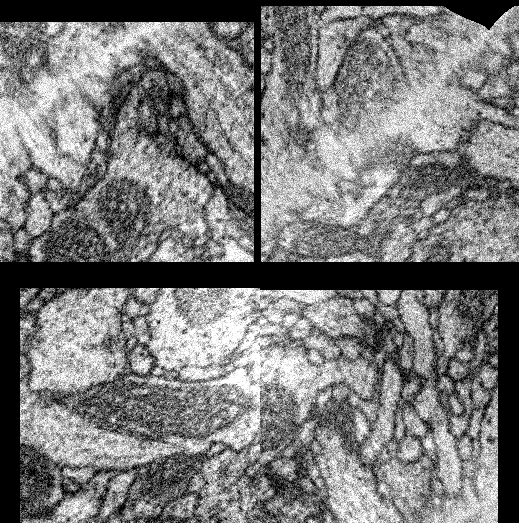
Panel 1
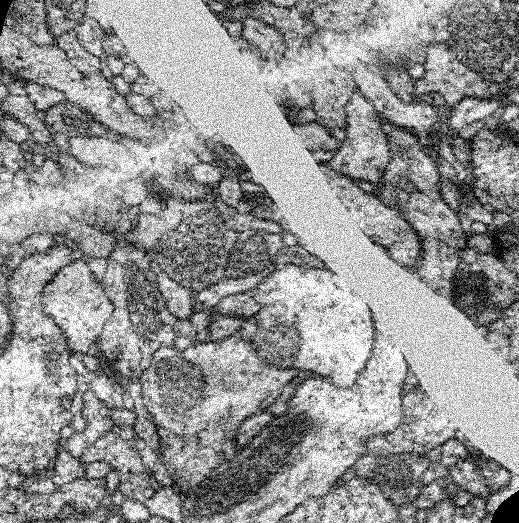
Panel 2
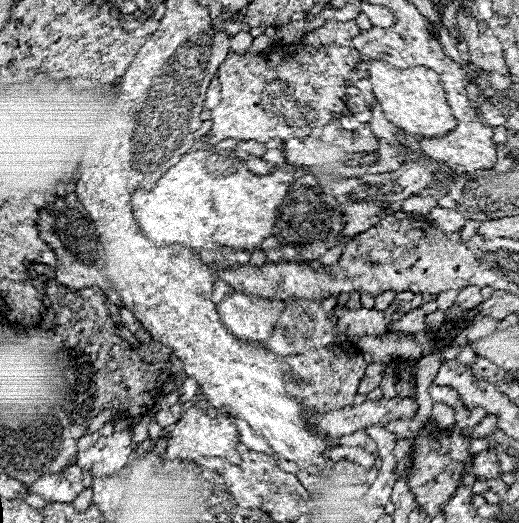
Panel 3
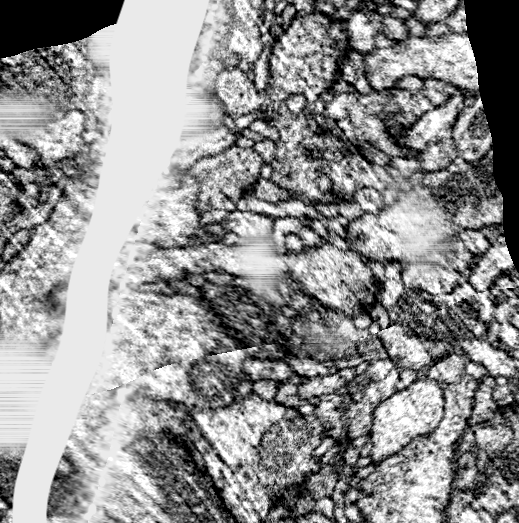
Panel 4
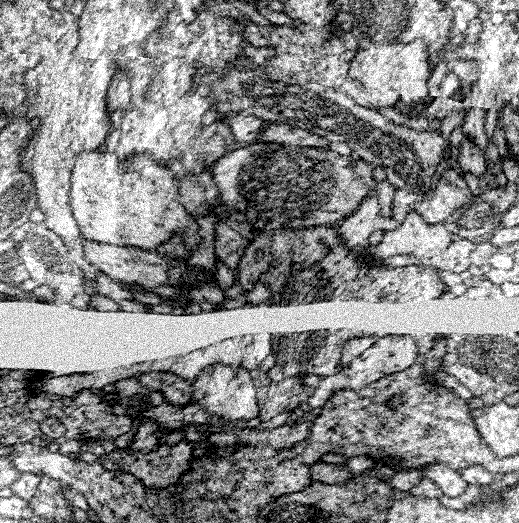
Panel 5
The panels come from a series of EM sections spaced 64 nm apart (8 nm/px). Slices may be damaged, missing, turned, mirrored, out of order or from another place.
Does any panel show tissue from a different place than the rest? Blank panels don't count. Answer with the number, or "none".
none

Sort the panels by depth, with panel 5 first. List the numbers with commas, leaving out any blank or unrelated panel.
5, 2, 4, 3, 1

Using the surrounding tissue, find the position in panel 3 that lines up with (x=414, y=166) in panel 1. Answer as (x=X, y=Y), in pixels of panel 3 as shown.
(x=399, y=158)

